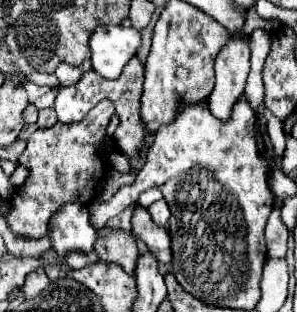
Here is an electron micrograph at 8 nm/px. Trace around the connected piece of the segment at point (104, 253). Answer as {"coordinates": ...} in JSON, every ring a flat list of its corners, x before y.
{"coordinates":[[109,227,101,229,101,241,97,241,97,255,101,261,117,263,125,269,125,273,133,275,139,259,139,249,135,237,127,231,113,231]]}

